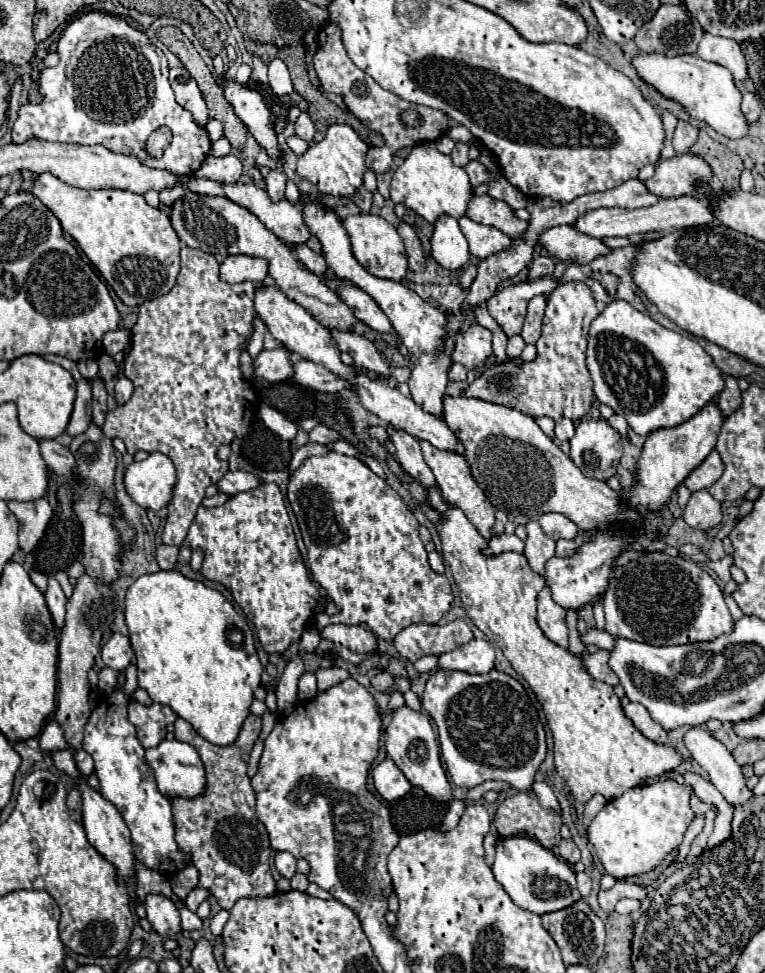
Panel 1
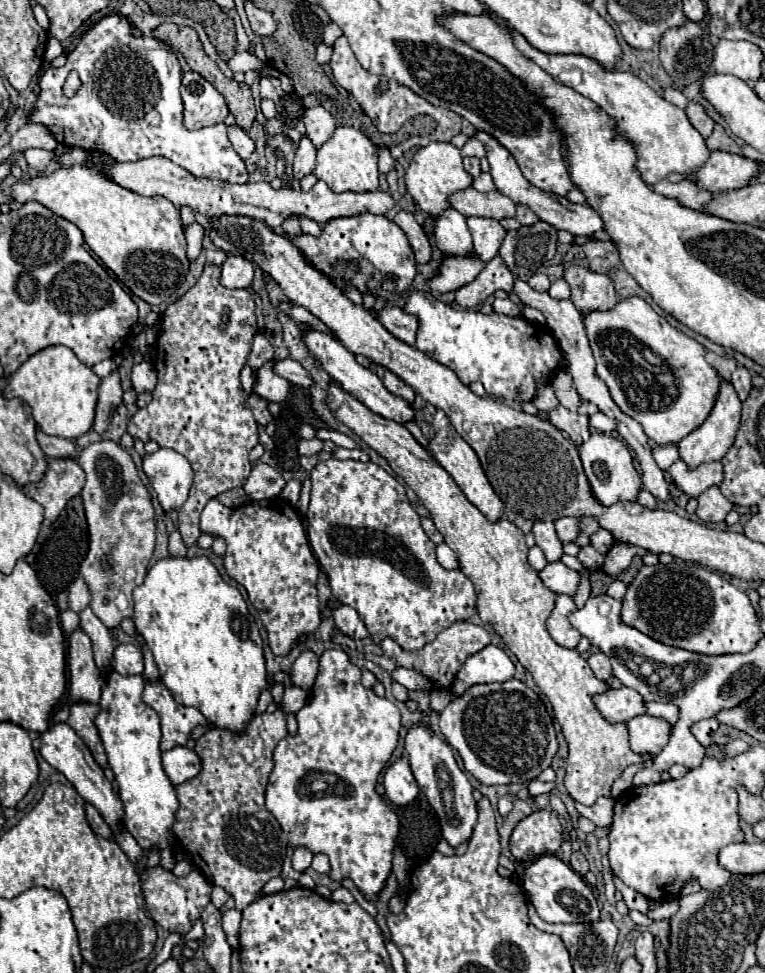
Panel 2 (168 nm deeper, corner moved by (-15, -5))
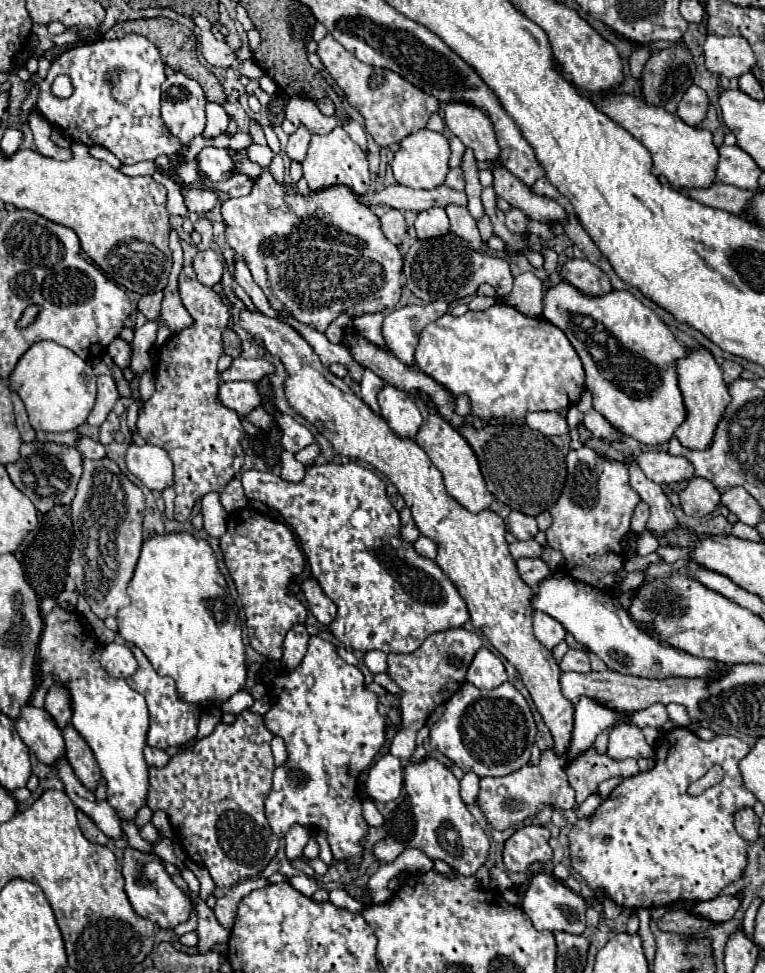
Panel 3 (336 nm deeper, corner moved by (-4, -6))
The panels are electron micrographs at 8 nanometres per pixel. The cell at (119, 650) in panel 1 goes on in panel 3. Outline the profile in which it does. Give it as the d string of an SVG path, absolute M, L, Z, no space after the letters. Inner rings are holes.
M122 643L104 645L100 661L102 661L102 667L106 669L106 673L112 677L126 679L138 669L138 663L136 663L130 647L122 645Z

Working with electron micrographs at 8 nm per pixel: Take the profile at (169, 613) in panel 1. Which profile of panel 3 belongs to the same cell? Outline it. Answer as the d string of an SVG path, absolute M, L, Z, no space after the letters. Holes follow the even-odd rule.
M188 531L152 533L142 545L138 565L128 583L128 597L130 605L118 611L120 637L140 647L158 675L172 677L184 701L222 705L236 691L244 689L246 659L238 607L230 597L226 579L218 569L218 559L206 539L198 539Z

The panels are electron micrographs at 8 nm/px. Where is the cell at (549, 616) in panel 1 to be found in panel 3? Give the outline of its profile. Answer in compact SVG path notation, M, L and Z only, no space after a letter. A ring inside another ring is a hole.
M542 611L534 613L534 637L544 647L554 649L560 641L564 641L564 635L566 635L566 629L556 619L552 619L550 615Z

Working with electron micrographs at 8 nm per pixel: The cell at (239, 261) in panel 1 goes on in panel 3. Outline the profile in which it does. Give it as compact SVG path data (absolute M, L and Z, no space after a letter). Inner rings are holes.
M198 251L196 257L192 259L192 267L196 271L198 281L210 287L210 285L220 283L222 271L224 271L224 261L214 251Z

